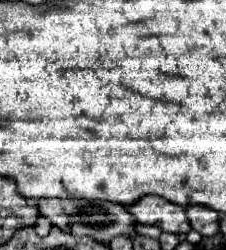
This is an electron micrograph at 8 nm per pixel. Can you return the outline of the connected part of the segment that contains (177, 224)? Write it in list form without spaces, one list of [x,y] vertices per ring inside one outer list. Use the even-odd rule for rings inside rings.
[[[144,196],[142,200],[138,200],[138,204],[130,204],[130,212],[138,220],[138,224],[154,224],[164,232],[186,234],[190,230],[184,208],[160,196]]]

